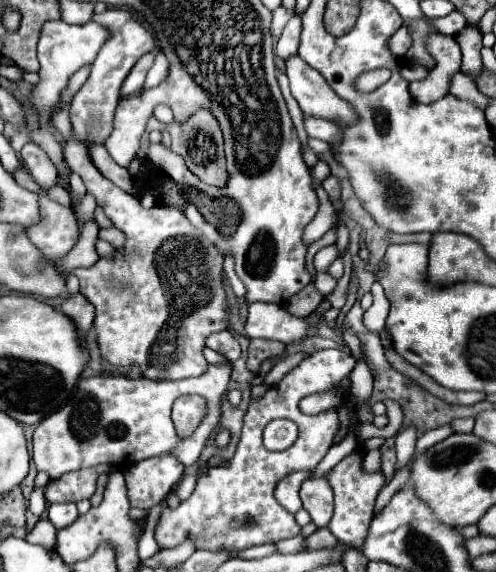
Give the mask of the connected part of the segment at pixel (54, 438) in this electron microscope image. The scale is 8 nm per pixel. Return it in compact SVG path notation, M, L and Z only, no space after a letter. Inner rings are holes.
M229 361L209 365L207 373L179 381L151 381L145 377L131 379L121 373L81 377L73 399L53 415L45 417L33 433L33 461L39 471L47 471L51 479L83 467L109 463L127 467L137 461L175 453L183 465L193 465L215 431L219 415L205 413L203 421L191 437L179 437L171 421L173 401L181 395L201 395L207 403L217 403L225 395L231 377Z

